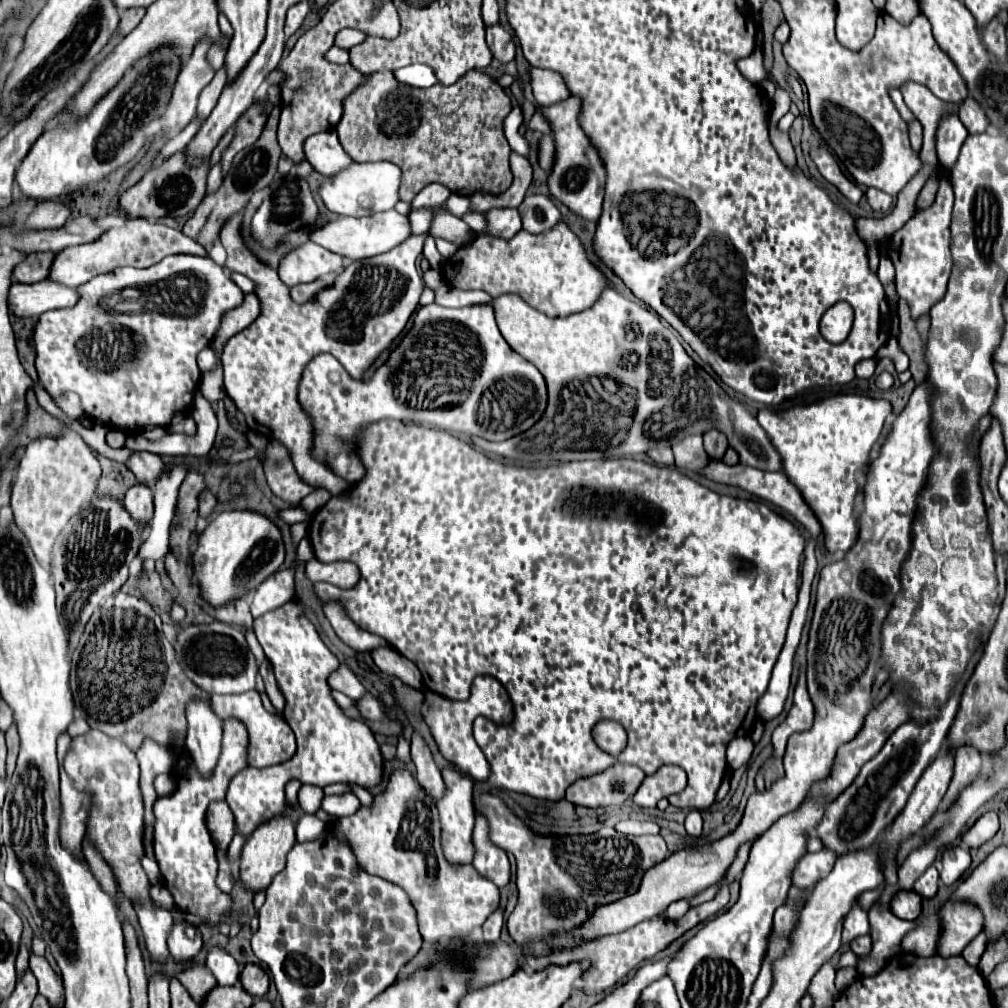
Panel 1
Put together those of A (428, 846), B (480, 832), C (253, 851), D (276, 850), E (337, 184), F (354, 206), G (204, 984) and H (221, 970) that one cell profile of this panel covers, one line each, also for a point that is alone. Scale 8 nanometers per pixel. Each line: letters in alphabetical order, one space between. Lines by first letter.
A
B
C D
E F
G
H

